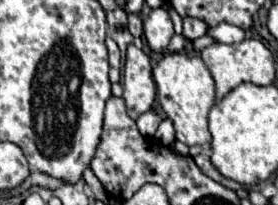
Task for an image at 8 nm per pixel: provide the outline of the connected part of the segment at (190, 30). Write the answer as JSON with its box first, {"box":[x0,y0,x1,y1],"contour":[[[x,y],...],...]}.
{"box":[183,18,207,40],"contour":[[[183,18],[183,36],[187,40],[195,40],[199,36],[203,36],[207,30],[207,24],[203,20],[197,20],[197,18]]]}

